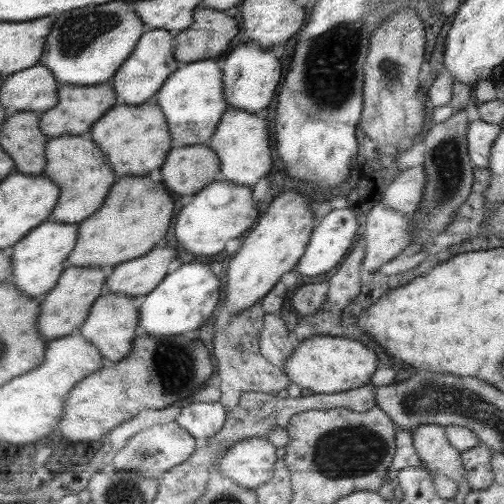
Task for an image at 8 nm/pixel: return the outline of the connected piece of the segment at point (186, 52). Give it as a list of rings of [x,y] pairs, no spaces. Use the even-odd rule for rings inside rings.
[[[198,6],[194,11],[194,22],[175,35],[176,61],[190,63],[222,55],[234,44],[239,32],[238,21],[224,11]]]

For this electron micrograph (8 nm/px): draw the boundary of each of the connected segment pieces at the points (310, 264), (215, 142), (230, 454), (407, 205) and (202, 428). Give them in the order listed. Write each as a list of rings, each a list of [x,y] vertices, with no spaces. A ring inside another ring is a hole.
[[[340,208],[326,214],[315,225],[305,253],[298,261],[297,272],[308,277],[330,272],[349,253],[356,229],[356,216],[352,210]]]
[[[228,108],[223,114],[209,145],[221,160],[221,177],[236,186],[254,187],[272,170],[272,134],[268,120],[255,113]]]
[[[266,437],[238,441],[219,460],[219,472],[242,488],[255,490],[273,477],[276,449]]]
[[[423,165],[409,167],[396,174],[384,191],[381,202],[401,213],[412,215],[419,209],[424,194],[426,172]]]
[[[189,402],[183,404],[175,421],[185,428],[197,441],[205,441],[223,426],[229,412],[218,402]]]

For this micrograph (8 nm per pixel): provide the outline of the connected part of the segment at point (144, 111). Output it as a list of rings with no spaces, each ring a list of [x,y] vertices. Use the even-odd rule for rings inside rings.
[[[145,102],[138,106],[116,104],[94,123],[89,137],[105,154],[117,177],[148,176],[152,170],[161,168],[172,147],[168,121],[156,102]]]

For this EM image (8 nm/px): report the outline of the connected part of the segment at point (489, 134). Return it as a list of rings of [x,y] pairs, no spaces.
[[[481,119],[469,123],[468,150],[474,168],[489,168],[492,145],[500,131],[501,125],[483,122]]]

